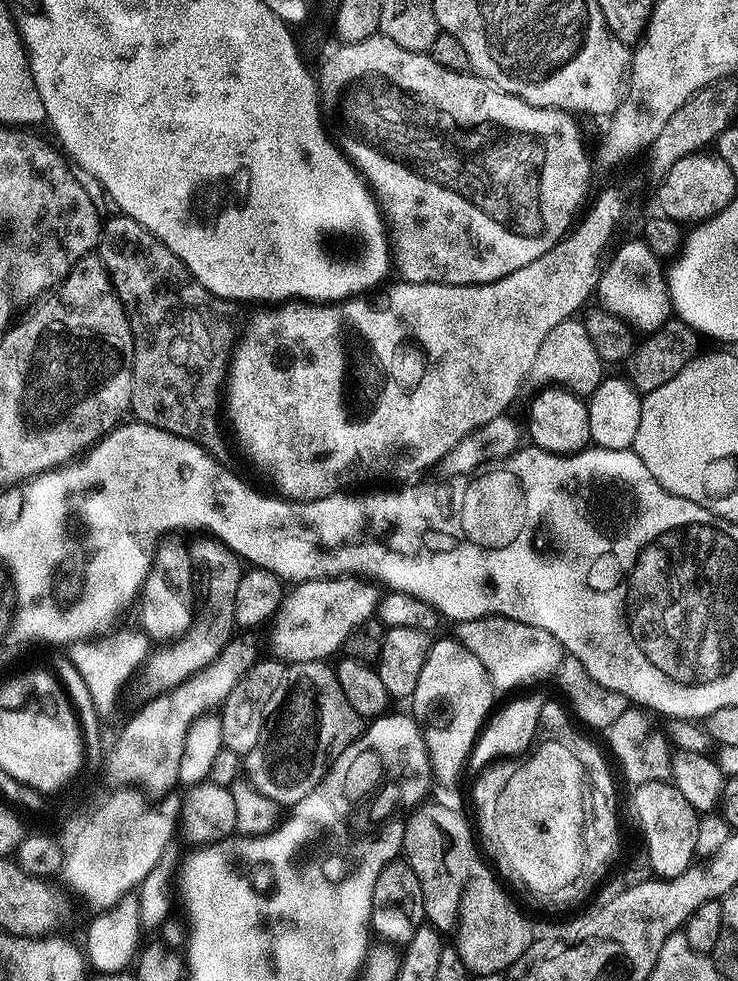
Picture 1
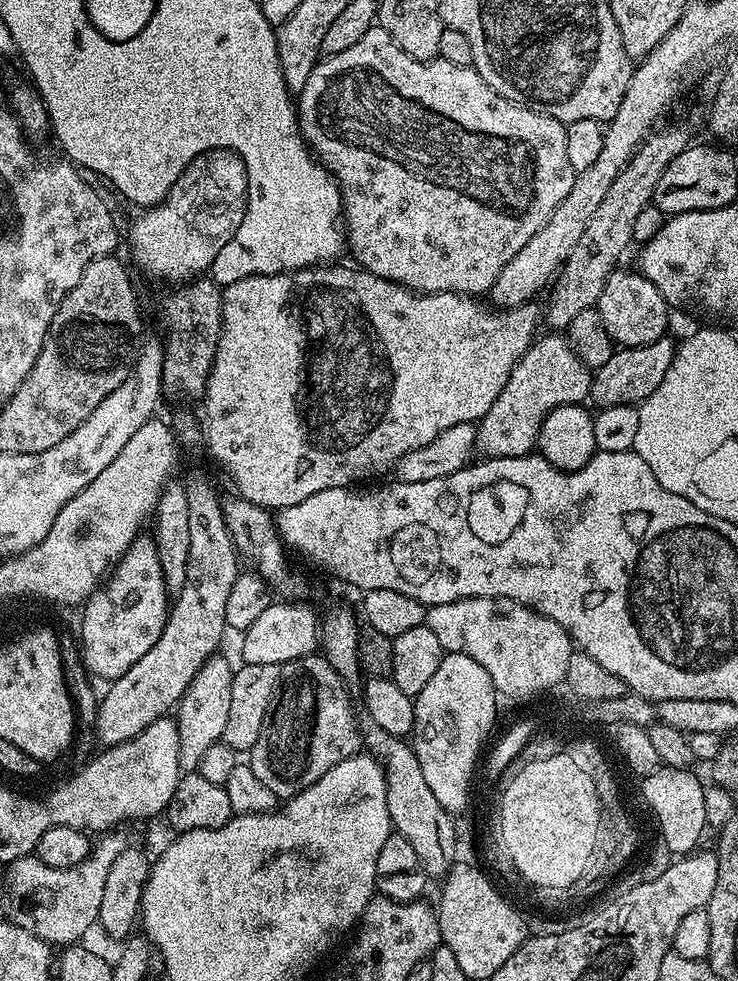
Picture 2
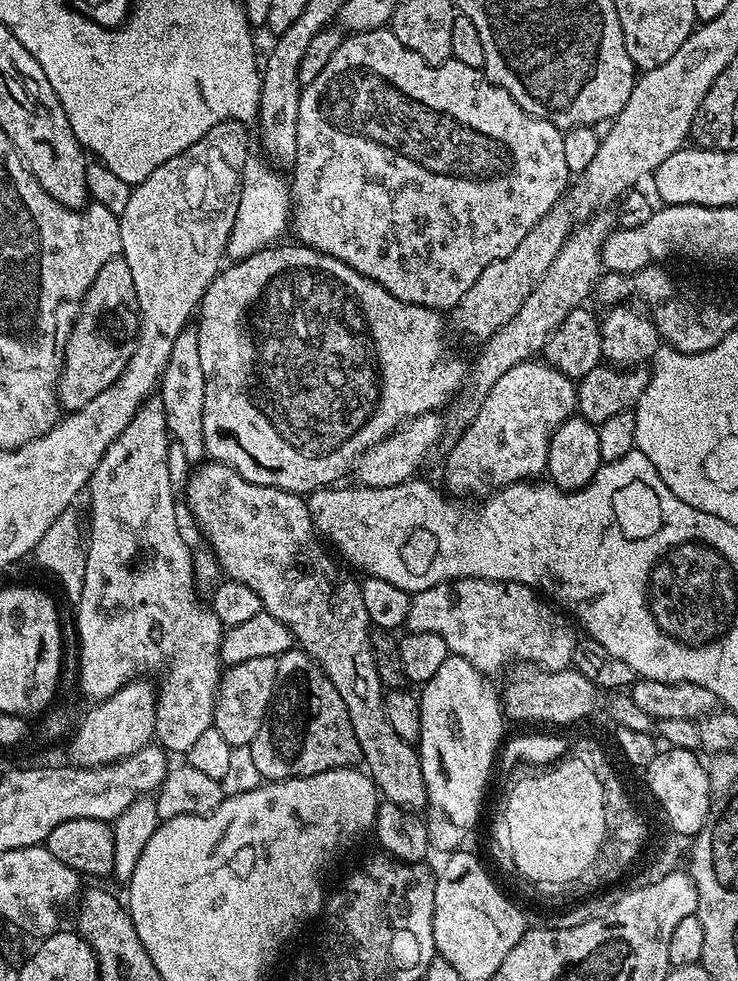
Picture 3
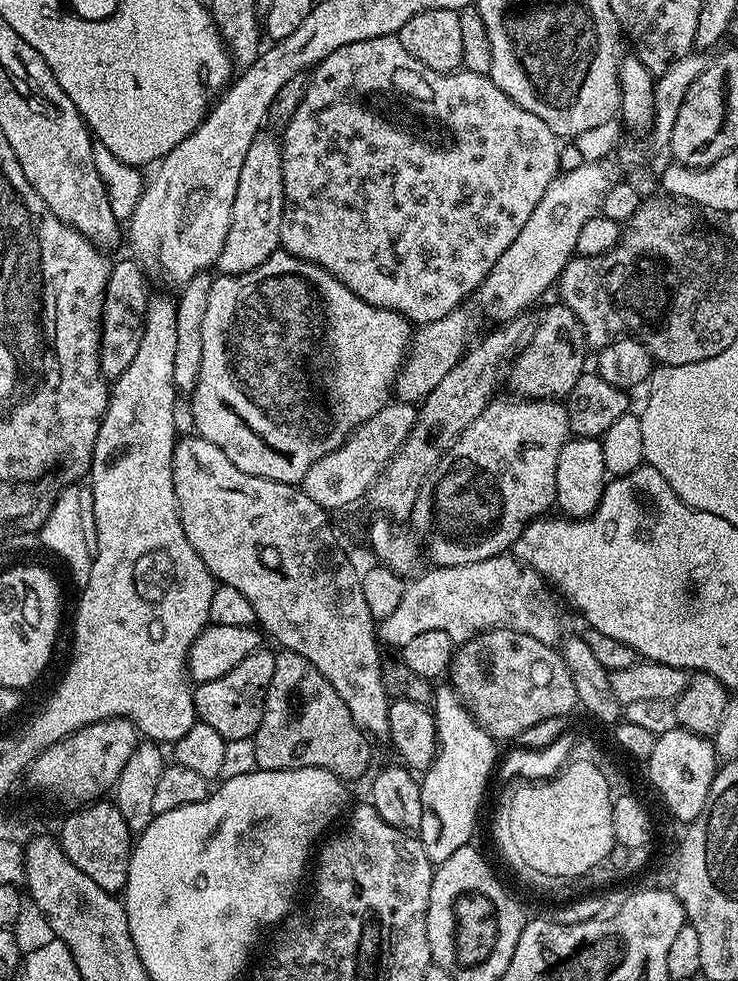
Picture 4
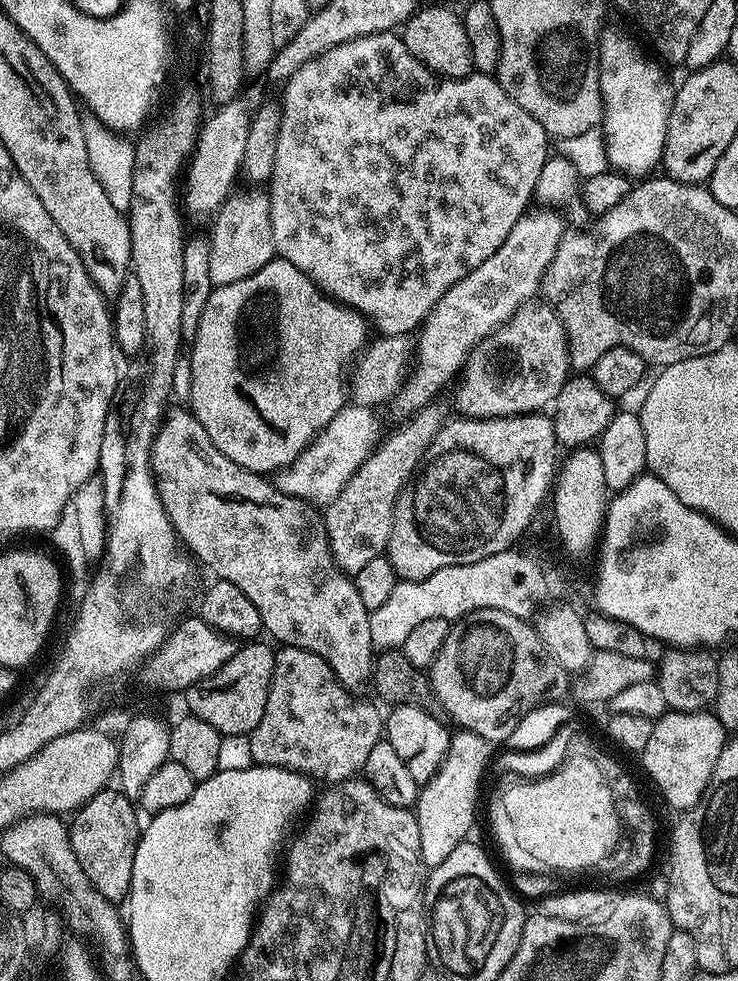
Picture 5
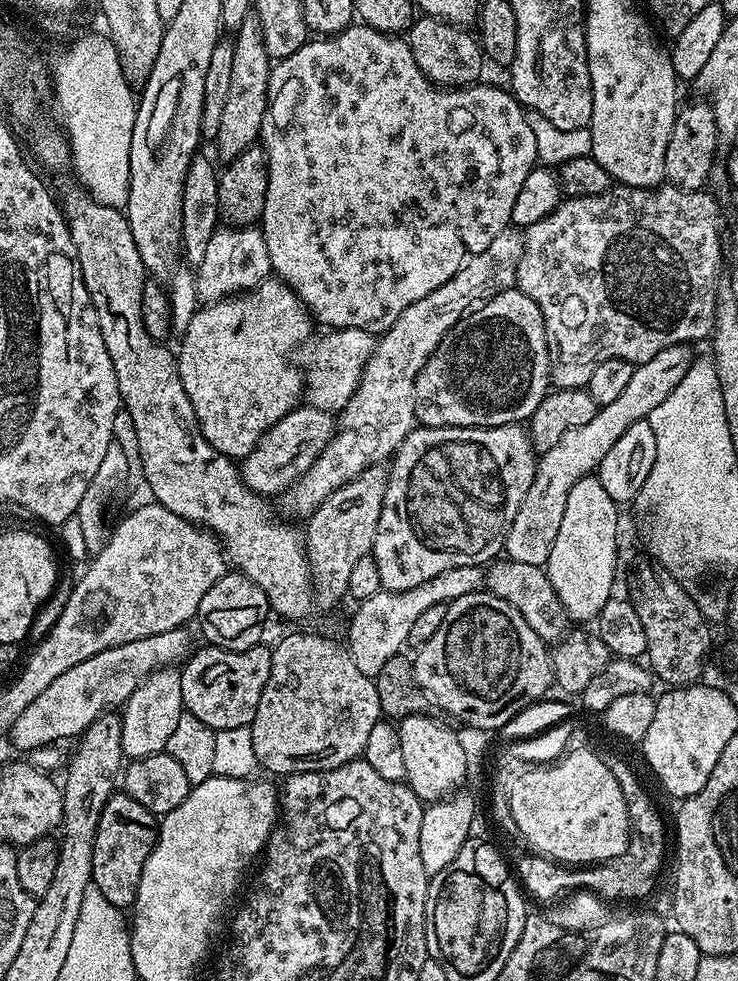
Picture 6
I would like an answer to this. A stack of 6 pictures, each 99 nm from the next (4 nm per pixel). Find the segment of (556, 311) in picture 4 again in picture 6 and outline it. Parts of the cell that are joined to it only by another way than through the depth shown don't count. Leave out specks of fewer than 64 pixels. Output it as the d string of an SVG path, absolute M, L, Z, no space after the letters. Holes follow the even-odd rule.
M508 288L465 315L424 364L416 379L416 419L426 428L497 428L527 422L550 391L548 370L542 310L519 288Z

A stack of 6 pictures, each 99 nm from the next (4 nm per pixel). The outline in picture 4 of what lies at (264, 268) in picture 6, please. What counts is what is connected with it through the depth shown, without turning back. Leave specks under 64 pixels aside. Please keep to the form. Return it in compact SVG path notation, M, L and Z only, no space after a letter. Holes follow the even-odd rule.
M268 130L260 131L254 142L250 142L250 150L246 150L246 162L242 174L238 174L238 194L234 194L230 230L218 261L219 271L225 276L237 276L262 266L262 262L280 248L284 221L282 156L281 141L277 137L275 140Z

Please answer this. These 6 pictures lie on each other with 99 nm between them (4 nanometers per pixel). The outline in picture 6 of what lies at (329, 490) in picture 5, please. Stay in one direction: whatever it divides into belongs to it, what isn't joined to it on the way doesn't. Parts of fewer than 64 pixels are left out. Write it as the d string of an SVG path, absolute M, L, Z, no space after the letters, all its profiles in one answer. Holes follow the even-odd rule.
M298 406L293 412L287 412L270 431L256 443L255 450L249 456L243 457L239 465L240 477L250 486L250 490L259 492L265 498L284 493L299 480L300 475L307 472L308 468L320 457L320 451L328 445L334 435L333 413L324 412L321 408L311 406Z

